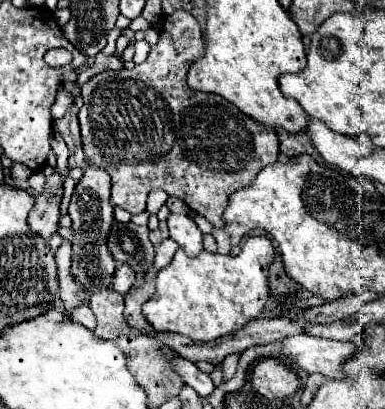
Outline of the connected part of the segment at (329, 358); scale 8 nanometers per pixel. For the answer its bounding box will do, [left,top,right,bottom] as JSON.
[283,335,361,379]

